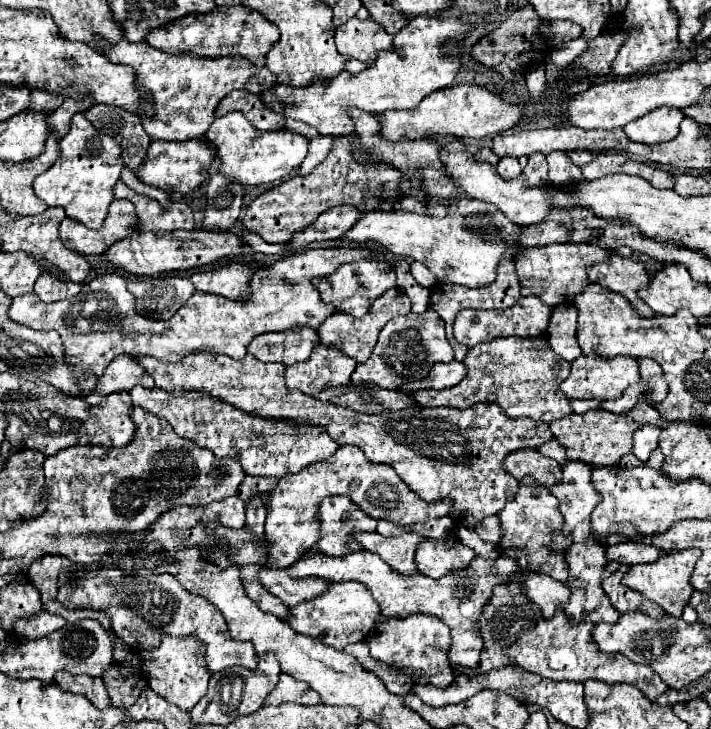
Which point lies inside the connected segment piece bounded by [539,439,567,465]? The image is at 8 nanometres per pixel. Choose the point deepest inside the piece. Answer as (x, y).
(554, 449)

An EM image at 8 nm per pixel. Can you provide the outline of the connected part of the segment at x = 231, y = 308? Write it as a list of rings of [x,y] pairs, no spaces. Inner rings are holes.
[[[307,249],[305,253],[283,257],[253,273],[249,283],[251,295],[247,299],[229,301],[227,297],[195,291],[193,297],[167,321],[153,321],[135,313],[135,299],[127,291],[125,279],[117,273],[95,277],[85,283],[75,297],[57,303],[43,303],[33,293],[15,297],[9,307],[9,317],[15,323],[37,331],[55,329],[63,339],[67,361],[75,361],[75,365],[79,365],[79,373],[75,373],[75,377],[81,377],[83,373],[95,373],[99,377],[103,369],[123,353],[149,355],[163,363],[177,363],[195,351],[223,353],[231,359],[241,359],[255,335],[287,331],[293,327],[319,329],[319,325],[335,313],[335,305],[321,299],[313,279],[327,277],[343,263],[361,259],[387,261],[385,255],[375,249]]]

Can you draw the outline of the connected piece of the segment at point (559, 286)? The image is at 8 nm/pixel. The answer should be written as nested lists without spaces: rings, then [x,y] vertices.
[[[555,243],[547,247],[531,247],[527,253],[515,257],[515,271],[521,283],[521,295],[537,295],[545,305],[555,307],[561,303],[571,303],[587,285],[587,269],[597,261],[607,261],[609,251],[587,245],[587,243]]]

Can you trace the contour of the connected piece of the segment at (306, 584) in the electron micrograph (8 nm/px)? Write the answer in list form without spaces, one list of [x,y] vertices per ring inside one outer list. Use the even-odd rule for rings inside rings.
[[[283,569],[279,573],[261,571],[259,581],[267,587],[269,593],[279,597],[287,607],[295,607],[303,601],[311,601],[311,599],[323,595],[325,591],[329,591],[329,587],[333,585],[333,581],[327,581],[321,577],[295,579],[287,573],[287,569]]]

